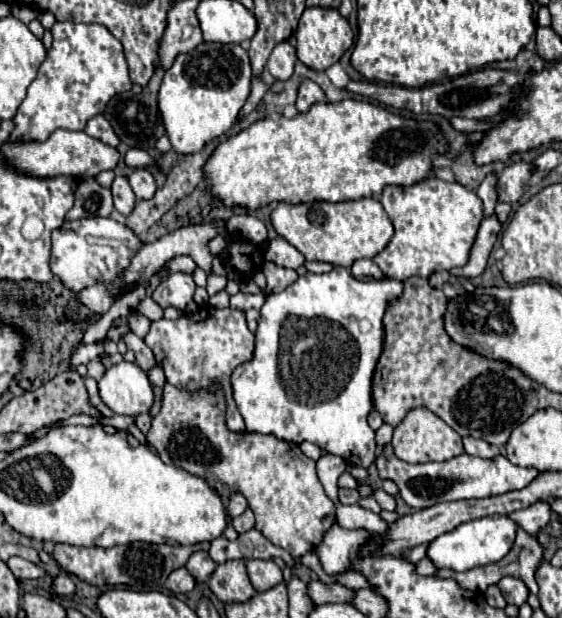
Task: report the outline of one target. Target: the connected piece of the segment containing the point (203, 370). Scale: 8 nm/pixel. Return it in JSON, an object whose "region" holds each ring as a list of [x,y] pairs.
{"region":[[[202,307],[196,313],[184,313],[176,321],[160,319],[154,321],[150,333],[146,335],[146,345],[154,351],[156,361],[162,365],[168,383],[182,387],[190,393],[198,391],[200,387],[214,385],[214,381],[222,383],[226,389],[226,423],[230,431],[242,431],[242,415],[232,399],[232,385],[230,375],[232,371],[250,361],[254,355],[254,333],[246,327],[246,319],[242,311],[236,309],[214,309]]]}

